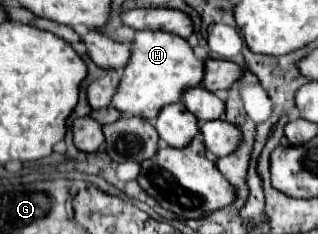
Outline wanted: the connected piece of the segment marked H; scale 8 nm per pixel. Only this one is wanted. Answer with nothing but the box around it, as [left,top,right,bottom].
[112,32,204,120]

